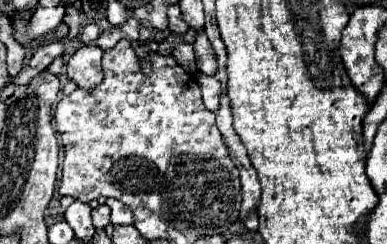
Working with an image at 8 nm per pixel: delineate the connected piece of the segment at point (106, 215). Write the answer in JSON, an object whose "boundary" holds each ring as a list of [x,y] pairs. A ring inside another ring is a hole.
{"boundary":[[[106,204],[98,206],[96,210],[92,210],[92,220],[96,228],[106,228],[110,224],[110,208]]]}

